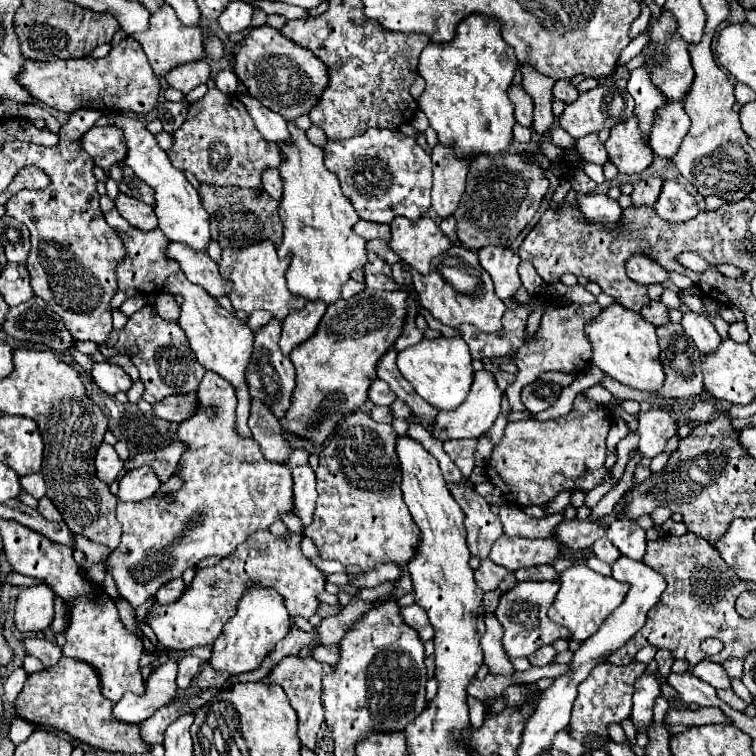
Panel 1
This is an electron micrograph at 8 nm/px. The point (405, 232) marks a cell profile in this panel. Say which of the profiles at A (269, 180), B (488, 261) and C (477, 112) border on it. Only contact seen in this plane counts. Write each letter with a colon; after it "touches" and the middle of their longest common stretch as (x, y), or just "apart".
A: apart
B: apart
C: apart

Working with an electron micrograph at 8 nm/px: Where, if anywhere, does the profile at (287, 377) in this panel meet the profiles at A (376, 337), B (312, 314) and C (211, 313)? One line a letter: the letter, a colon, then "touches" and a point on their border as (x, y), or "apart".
A: touches (293, 388)
B: touches (278, 341)
C: touches (247, 366)

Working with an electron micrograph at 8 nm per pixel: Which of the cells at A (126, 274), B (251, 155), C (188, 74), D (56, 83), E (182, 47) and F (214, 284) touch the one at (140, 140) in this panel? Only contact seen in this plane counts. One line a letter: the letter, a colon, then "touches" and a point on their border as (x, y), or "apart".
A: touches (163, 233)
B: touches (172, 163)
C: apart
D: touches (126, 112)
E: apart
F: touches (188, 245)

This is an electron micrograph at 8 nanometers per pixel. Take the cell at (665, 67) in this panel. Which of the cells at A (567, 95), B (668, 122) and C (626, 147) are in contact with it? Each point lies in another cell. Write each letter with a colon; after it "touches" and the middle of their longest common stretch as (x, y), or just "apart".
A: apart
B: touches (673, 101)
C: apart

